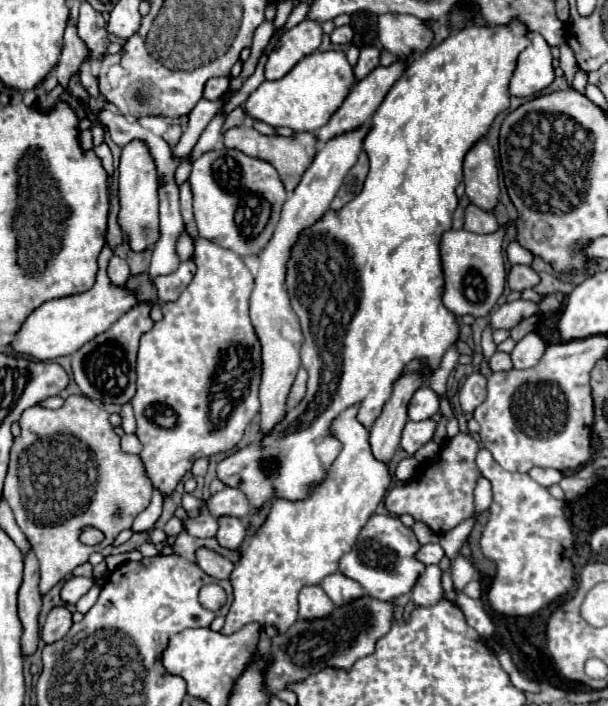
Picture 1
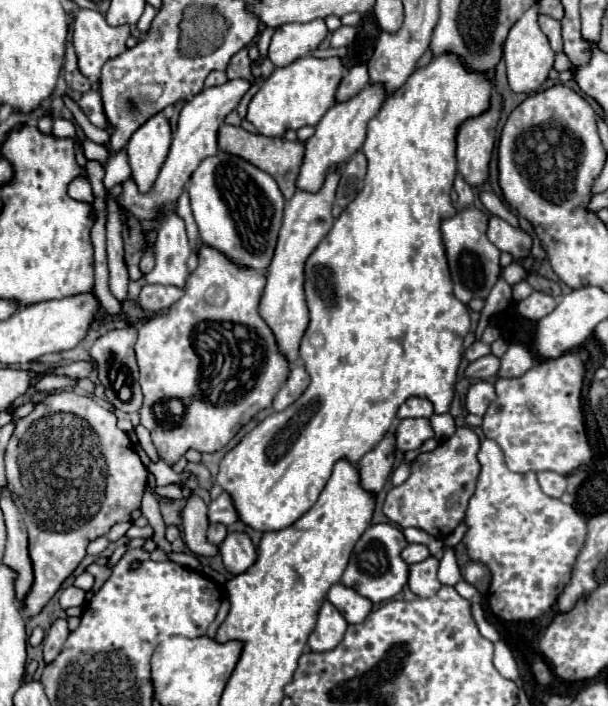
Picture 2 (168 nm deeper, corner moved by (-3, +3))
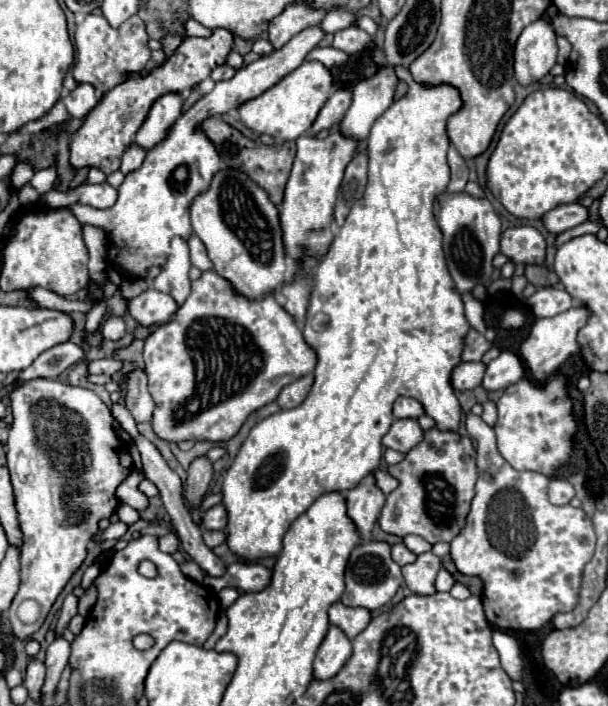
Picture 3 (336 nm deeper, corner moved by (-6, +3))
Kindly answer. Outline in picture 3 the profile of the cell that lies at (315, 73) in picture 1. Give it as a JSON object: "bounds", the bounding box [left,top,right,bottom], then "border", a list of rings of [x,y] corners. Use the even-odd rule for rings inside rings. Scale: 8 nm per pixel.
{"bounds":[238,61,332,141],"border":[[[304,61],[298,69],[288,73],[282,81],[278,81],[274,87],[264,91],[262,95],[238,105],[238,115],[240,121],[260,133],[266,133],[276,139],[286,139],[286,141],[296,141],[300,135],[308,133],[312,127],[318,111],[328,99],[328,93],[332,89],[332,75],[330,71],[318,63],[318,61]]]}

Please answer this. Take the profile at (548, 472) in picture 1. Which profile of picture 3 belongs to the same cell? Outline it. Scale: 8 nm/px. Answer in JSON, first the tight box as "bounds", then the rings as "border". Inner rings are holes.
{"bounds":[548,479,576,505],"border":[[[552,479],[550,481],[550,489],[548,489],[550,503],[554,503],[554,505],[568,505],[574,495],[576,495],[576,491],[566,479]]]}

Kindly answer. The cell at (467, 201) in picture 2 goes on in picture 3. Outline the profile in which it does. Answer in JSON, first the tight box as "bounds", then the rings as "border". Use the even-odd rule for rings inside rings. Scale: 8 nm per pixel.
{"bounds":[448,143,468,193],"border":[[[450,143],[450,149],[448,149],[448,165],[450,165],[448,191],[450,193],[464,191],[464,185],[468,183],[468,167],[466,167],[466,161],[462,159],[462,155],[456,151],[456,147],[452,143]]]}

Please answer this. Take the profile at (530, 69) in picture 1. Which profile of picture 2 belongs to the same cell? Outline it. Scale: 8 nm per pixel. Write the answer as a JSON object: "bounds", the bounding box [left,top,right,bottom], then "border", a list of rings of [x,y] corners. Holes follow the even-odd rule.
{"bounds":[503,1,555,93],"border":[[[535,1],[525,13],[523,17],[511,27],[507,41],[505,41],[505,49],[503,49],[503,57],[505,57],[505,65],[507,65],[507,77],[509,77],[509,85],[515,93],[531,93],[537,91],[549,77],[549,71],[553,69],[553,59],[555,53],[549,47],[547,37],[541,33],[539,25],[537,25],[537,15],[539,15],[539,1]]]}

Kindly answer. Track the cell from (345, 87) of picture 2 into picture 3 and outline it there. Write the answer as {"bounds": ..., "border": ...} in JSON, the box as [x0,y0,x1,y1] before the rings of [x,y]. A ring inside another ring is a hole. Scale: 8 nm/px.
{"bounds":[310,89,350,137],"border":[[[338,89],[320,109],[314,125],[310,127],[310,137],[316,137],[322,129],[332,129],[342,121],[342,115],[350,107],[350,91],[348,89]]]}

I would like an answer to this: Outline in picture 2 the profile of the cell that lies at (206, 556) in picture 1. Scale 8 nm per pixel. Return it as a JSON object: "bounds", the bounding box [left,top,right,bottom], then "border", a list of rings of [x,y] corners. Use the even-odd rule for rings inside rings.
{"bounds":[183,495,219,557],"border":[[[193,495],[187,501],[187,507],[183,511],[183,535],[185,535],[185,543],[191,549],[191,553],[195,553],[195,555],[215,557],[219,553],[219,547],[213,545],[213,543],[207,543],[207,537],[205,537],[205,529],[207,527],[209,527],[207,505],[203,503],[203,499]]]}

